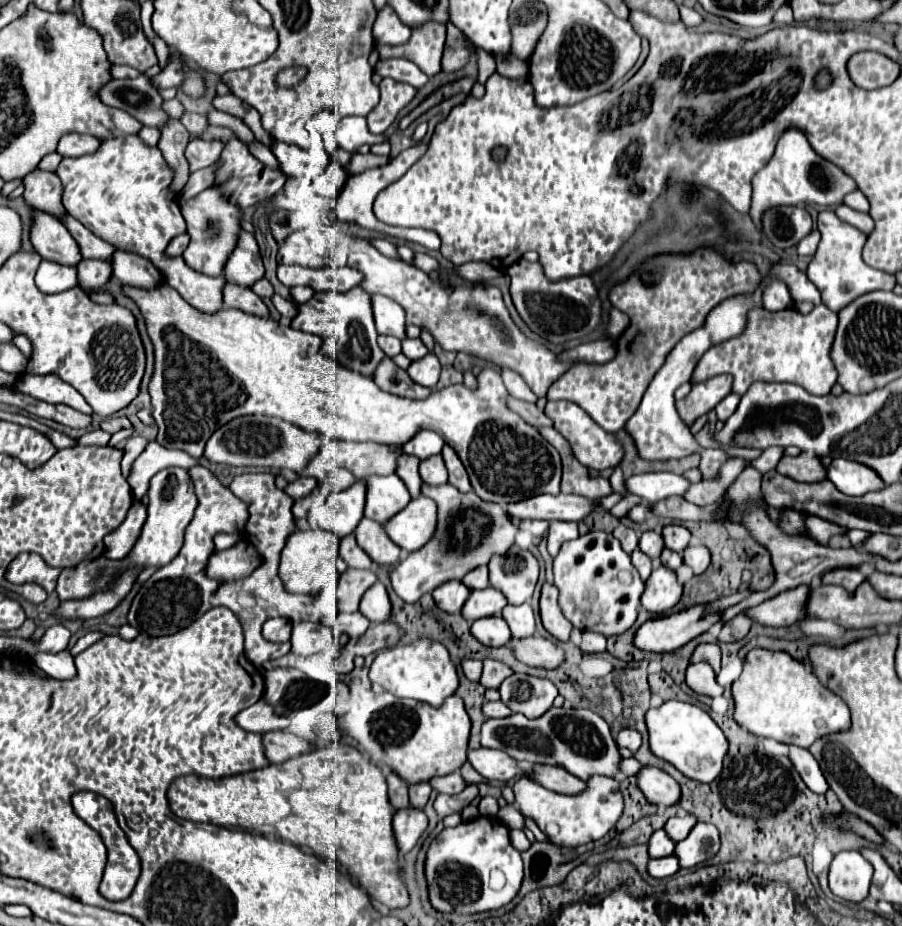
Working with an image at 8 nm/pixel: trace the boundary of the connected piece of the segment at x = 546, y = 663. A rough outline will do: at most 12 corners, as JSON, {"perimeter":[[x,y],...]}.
{"perimeter":[[540,636],[514,640],[520,662],[558,668],[562,648]]}

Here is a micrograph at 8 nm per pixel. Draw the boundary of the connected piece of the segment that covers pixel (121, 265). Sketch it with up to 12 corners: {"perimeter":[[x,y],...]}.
{"perimeter":[[114,252],[112,272],[124,286],[154,290],[166,282],[150,260]]}

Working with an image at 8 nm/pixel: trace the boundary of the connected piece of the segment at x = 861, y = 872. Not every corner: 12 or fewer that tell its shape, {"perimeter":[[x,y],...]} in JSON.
{"perimeter":[[856,850],[830,864],[830,890],[850,902],[868,896],[872,864]]}

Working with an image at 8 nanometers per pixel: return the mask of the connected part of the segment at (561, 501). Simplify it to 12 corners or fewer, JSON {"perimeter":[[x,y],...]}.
{"perimeter":[[542,494],[512,502],[514,520],[580,522],[594,500],[570,494]]}

